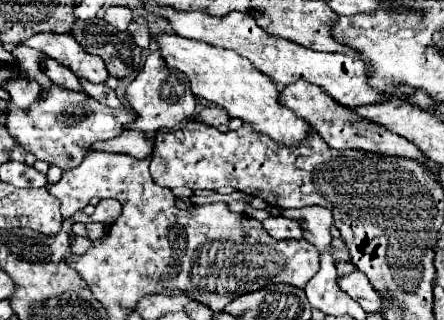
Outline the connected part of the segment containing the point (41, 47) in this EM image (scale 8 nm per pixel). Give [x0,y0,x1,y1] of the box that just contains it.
[22,33,108,83]

